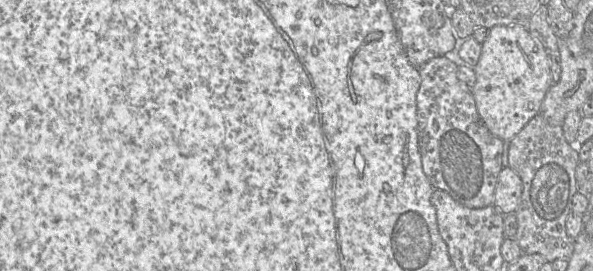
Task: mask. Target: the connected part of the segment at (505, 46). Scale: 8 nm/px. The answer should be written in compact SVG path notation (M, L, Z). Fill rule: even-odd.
M497 25L490 28L481 46L480 58L473 67L476 82L471 87L477 111L493 135L503 141L511 140L531 119L540 113L542 102L548 90L555 84L552 57L543 44L529 32L526 26L522 25Z

